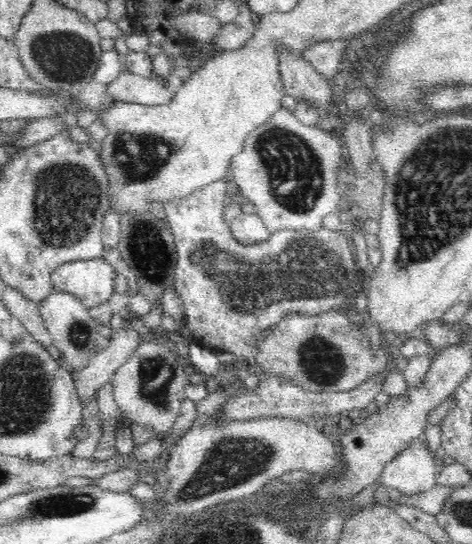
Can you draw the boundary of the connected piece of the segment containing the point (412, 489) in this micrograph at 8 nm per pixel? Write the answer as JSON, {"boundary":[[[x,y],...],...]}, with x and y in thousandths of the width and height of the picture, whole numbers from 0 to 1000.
{"boundary":[[[894,803],[877,805],[811,862],[803,882],[820,897],[841,899],[856,912],[905,904],[924,890],[934,851],[905,825]]]}

